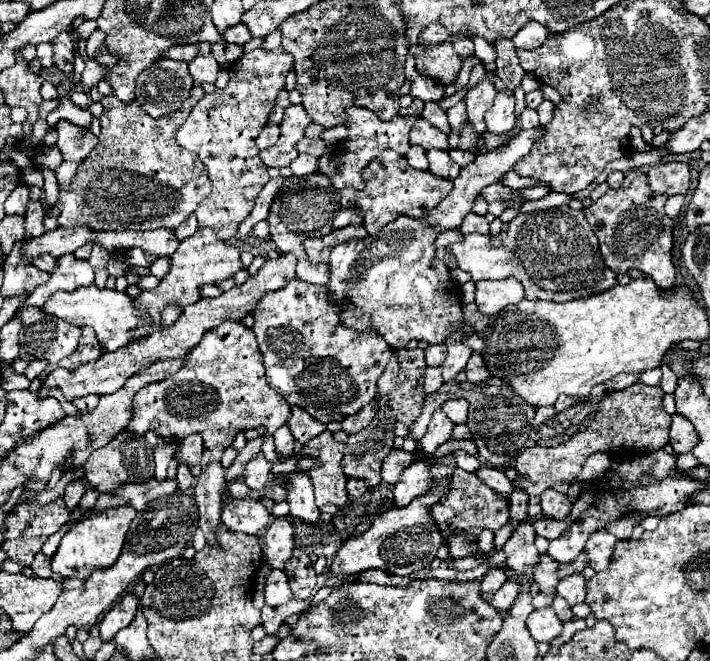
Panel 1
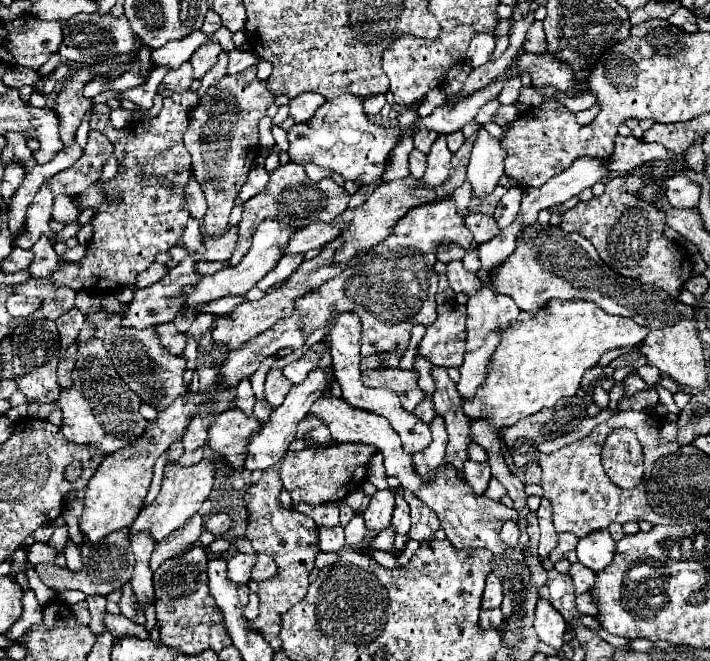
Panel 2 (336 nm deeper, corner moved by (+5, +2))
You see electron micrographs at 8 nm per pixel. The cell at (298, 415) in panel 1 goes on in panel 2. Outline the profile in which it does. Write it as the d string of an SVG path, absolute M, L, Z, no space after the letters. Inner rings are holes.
M271 369L267 373L267 381L265 381L265 397L273 407L279 407L285 399L285 395L289 393L291 383L283 377L283 373L279 369Z

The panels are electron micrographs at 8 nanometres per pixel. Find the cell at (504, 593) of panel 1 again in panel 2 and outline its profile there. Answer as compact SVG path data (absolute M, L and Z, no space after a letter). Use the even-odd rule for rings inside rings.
M485 609L485 611L481 611L479 625L481 625L483 629L487 629L487 627L499 627L501 619L503 619L501 609Z

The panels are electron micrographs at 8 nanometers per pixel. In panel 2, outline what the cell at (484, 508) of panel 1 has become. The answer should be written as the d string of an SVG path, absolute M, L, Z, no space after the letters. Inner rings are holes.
M465 461L463 463L463 477L467 483L473 487L475 495L483 495L487 489L487 483L491 479L491 469L489 463L475 463L475 461Z

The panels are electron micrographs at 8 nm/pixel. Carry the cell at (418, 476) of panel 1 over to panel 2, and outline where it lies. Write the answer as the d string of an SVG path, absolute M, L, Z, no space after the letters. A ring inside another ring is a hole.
M389 489L377 491L371 497L371 503L365 509L365 513L363 513L367 529L381 531L381 529L389 527L391 525L391 517L393 517L393 507L395 507L395 495L393 495L393 491L389 491Z

